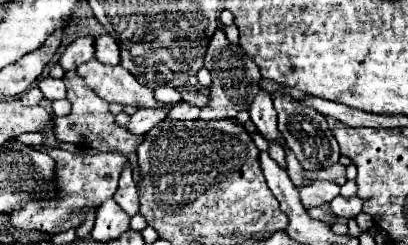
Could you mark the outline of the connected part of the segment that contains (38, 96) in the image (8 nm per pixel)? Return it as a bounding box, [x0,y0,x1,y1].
[20,86,44,106]

